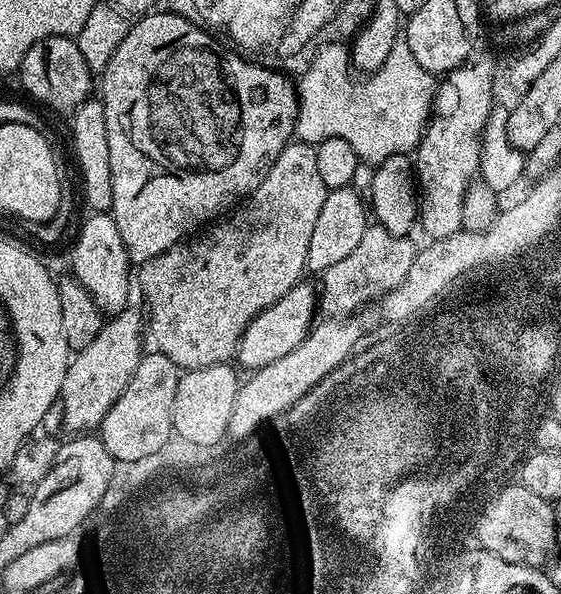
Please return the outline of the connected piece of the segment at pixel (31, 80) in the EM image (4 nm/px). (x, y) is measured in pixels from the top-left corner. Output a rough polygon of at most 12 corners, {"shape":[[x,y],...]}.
{"shape":[[75,37],[33,43],[17,76],[64,115],[92,96]]}

